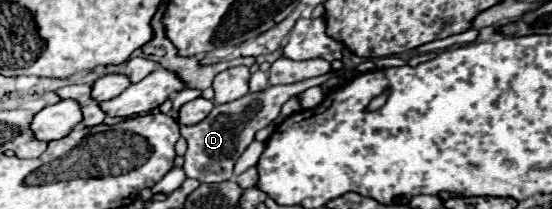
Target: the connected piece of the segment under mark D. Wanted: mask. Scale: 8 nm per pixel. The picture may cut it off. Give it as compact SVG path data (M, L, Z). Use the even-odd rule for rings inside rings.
M320 76L320 78L296 82L290 86L270 86L262 92L256 92L256 94L250 92L250 94L246 94L234 102L214 106L212 112L202 122L198 122L194 126L180 126L180 134L188 142L188 150L184 154L184 166L182 166L186 176L196 178L196 180L206 182L206 184L230 180L234 164L240 158L240 154L250 146L250 142L254 140L254 134L258 130L262 130L264 126L268 126L278 116L282 104L290 96L300 94L312 86L318 86L324 80L326 78Z

